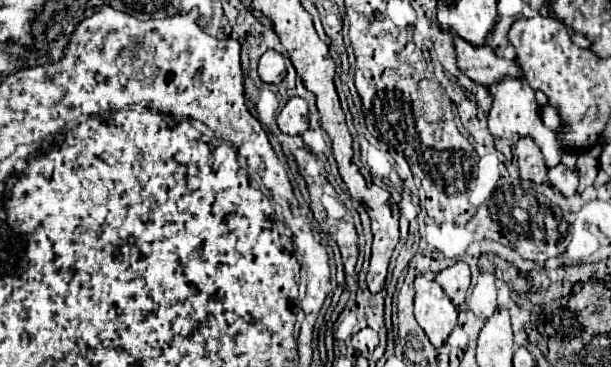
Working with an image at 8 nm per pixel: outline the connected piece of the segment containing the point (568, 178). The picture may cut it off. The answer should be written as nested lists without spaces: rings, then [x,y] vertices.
[[[557,164],[549,170],[549,182],[563,196],[573,196],[577,190],[577,174],[563,164]]]

